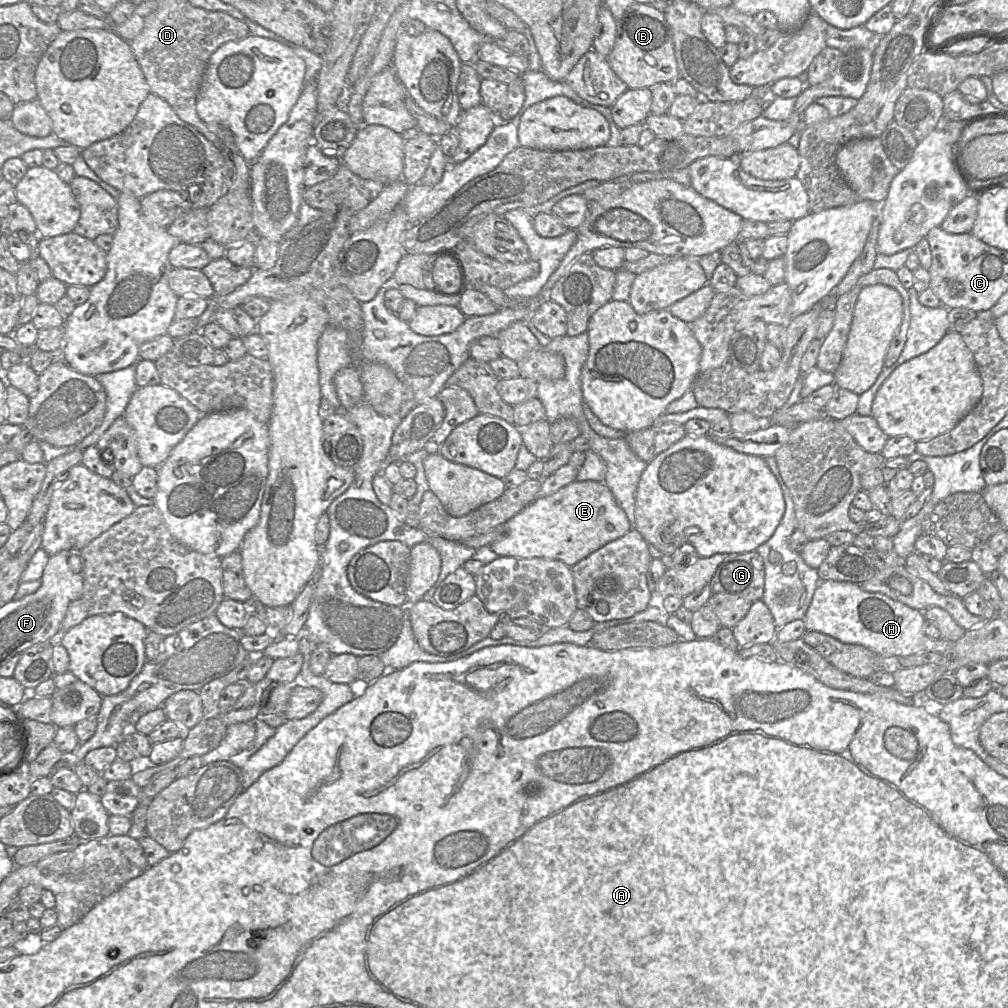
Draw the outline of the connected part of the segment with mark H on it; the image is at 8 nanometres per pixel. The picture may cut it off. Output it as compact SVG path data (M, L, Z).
M821 580L803 620L806 630L822 632L846 644L865 646L881 656L905 657L924 652L942 654L953 643L950 640L931 639L925 634L922 611L846 581Z

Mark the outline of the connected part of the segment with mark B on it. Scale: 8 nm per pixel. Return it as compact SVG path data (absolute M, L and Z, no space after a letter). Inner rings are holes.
M634 2L616 20L616 37L607 61L628 89L649 88L660 82L673 83L680 75L671 29L664 12L650 4Z

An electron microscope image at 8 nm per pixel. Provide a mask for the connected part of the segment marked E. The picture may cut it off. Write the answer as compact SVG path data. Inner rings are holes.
M574 481L551 495L537 497L510 518L502 525L502 535L490 545L490 548L499 556L560 560L571 568L607 543L622 537L631 529L626 513L618 505L604 482Z

